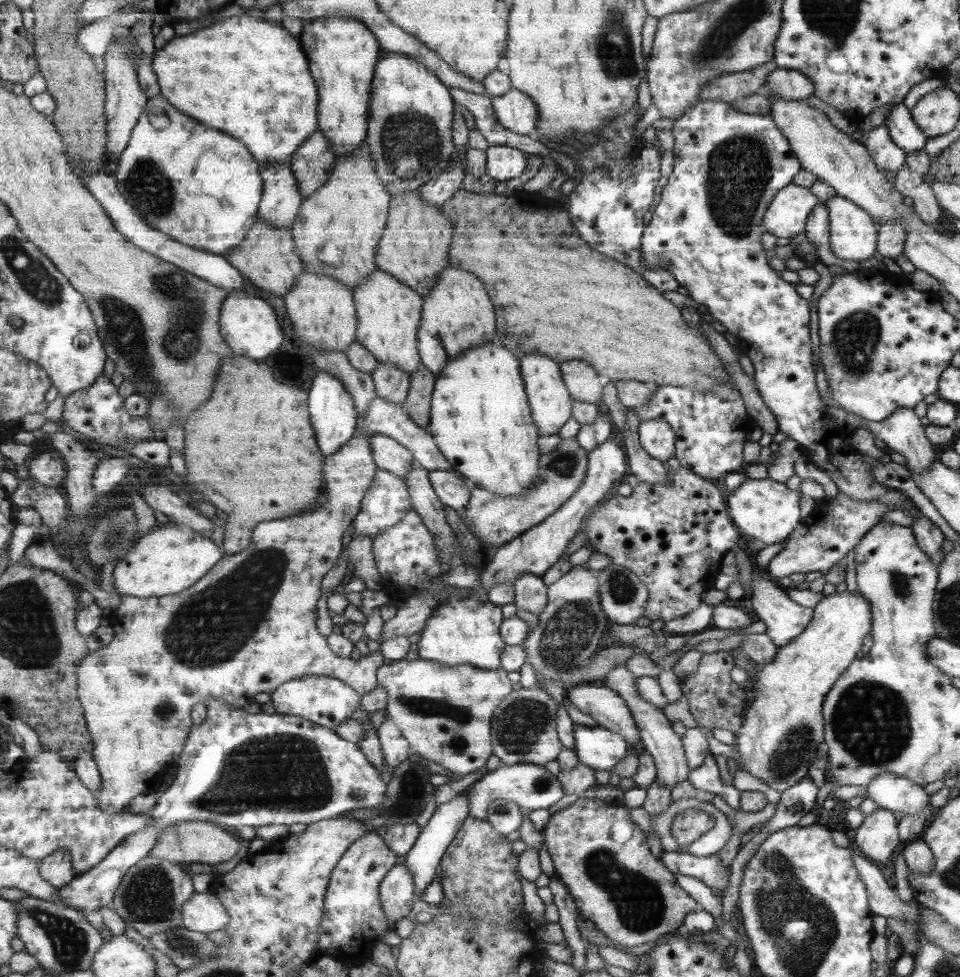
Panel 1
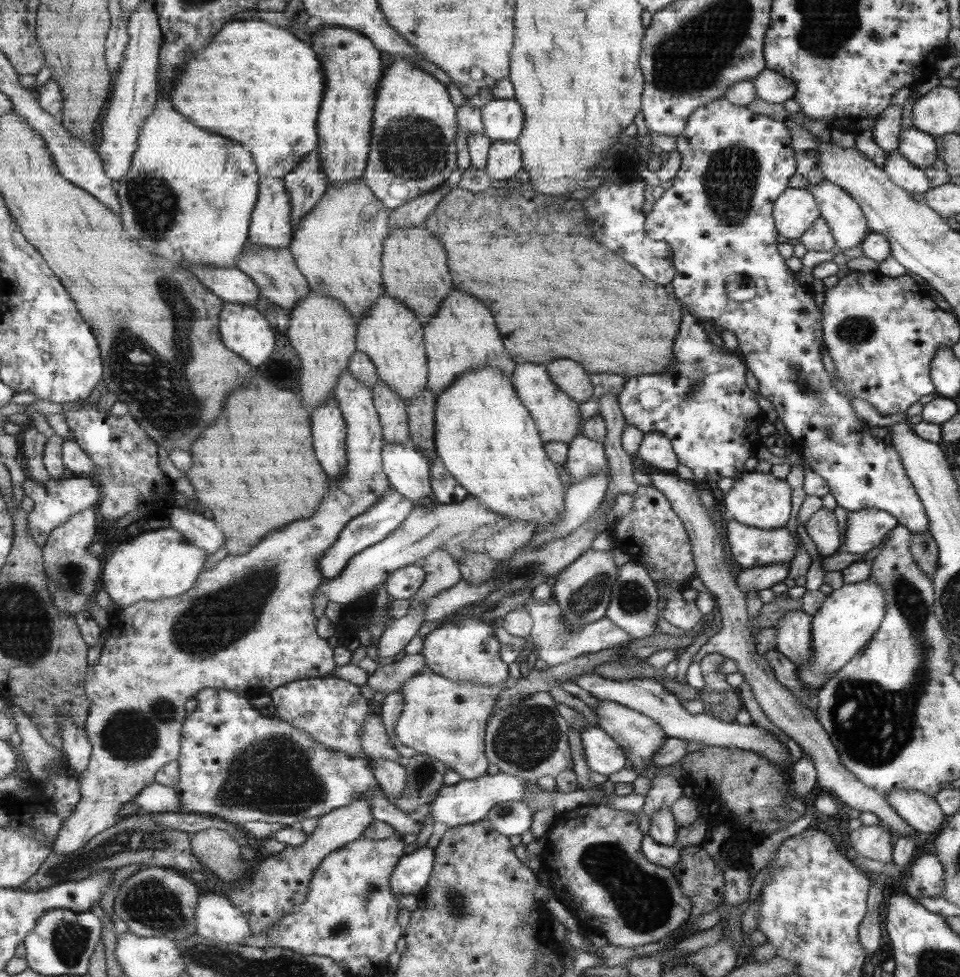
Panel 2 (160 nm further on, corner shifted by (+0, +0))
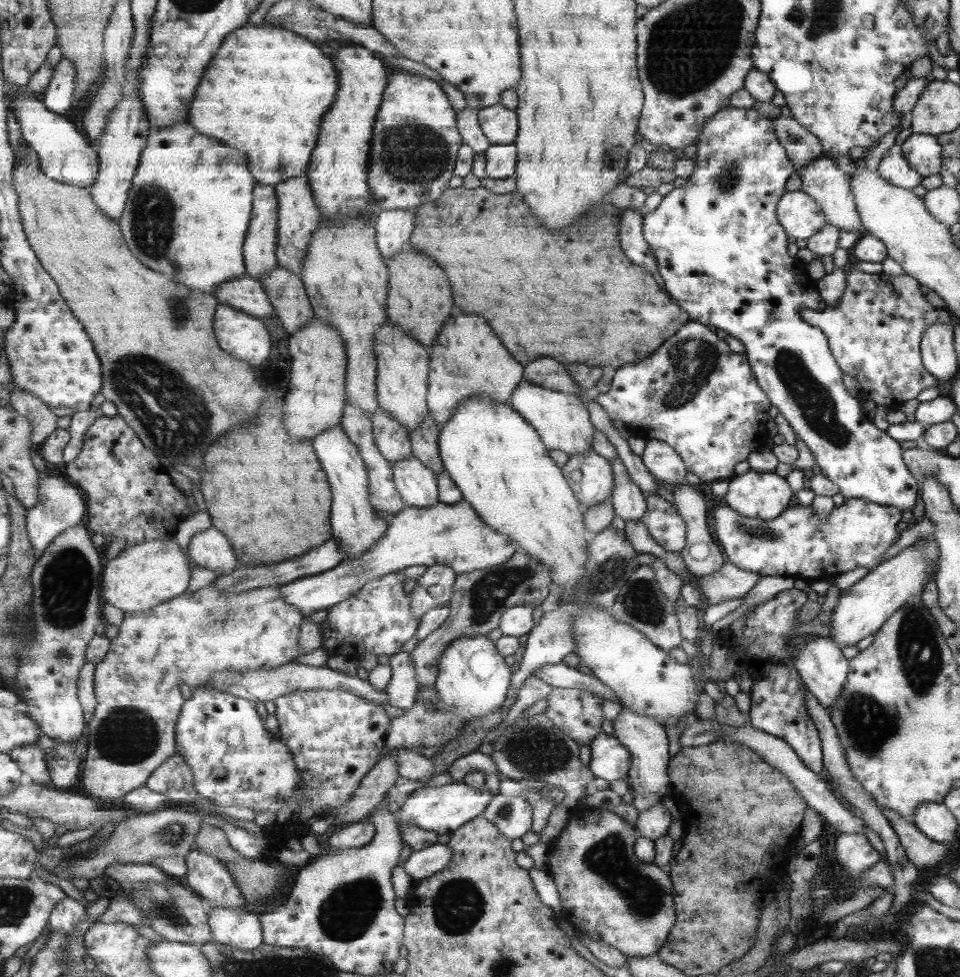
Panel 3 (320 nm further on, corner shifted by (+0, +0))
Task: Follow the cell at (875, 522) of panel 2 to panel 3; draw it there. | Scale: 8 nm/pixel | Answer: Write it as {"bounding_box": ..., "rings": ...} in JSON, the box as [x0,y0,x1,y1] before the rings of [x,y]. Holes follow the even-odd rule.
{"bounding_box":[711,498,901,582],"rings":[[[862,498],[843,499],[841,505],[834,506],[829,511],[825,520],[813,516],[814,508],[811,505],[804,507],[799,503],[789,503],[788,508],[773,520],[745,518],[725,502],[720,504],[721,506],[715,506],[711,512],[714,543],[724,554],[725,560],[740,567],[741,570],[756,572],[760,576],[786,575],[792,578],[799,577],[807,582],[819,582],[819,580],[829,581],[829,578],[845,574],[853,568],[872,569],[880,564],[883,554],[900,536],[896,526],[901,521],[901,511],[897,507],[881,506],[879,503]]]}

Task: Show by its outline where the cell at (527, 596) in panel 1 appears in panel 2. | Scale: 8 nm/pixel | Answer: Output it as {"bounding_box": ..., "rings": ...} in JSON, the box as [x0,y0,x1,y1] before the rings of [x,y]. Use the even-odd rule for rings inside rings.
{"bounding_box":[523,597,633,667],"rings":[[[529,597],[523,608],[529,613],[532,620],[532,627],[528,635],[535,642],[536,655],[533,652],[533,656],[543,660],[548,667],[557,666],[580,654],[615,648],[615,646],[621,646],[633,639],[605,616],[601,617],[599,621],[584,624],[578,631],[568,629],[562,617],[562,611],[551,597],[545,601],[533,601],[532,597]]]}

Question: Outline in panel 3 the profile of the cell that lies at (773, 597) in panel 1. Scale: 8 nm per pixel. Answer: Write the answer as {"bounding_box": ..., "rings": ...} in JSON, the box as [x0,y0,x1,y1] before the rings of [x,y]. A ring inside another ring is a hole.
{"bounding_box":[794,636,848,711],"rings":[[[815,636],[794,654],[794,667],[808,692],[827,711],[838,701],[838,693],[843,692],[848,676],[848,660],[841,655],[841,649],[835,641],[827,637]]]}

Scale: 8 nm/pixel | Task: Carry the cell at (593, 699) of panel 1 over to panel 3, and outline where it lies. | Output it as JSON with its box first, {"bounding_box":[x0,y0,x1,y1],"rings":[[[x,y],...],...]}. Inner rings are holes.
{"bounding_box":[611,709,671,796],"rings":[[[622,709],[619,717],[611,724],[614,737],[621,746],[628,750],[631,762],[628,778],[630,791],[634,794],[659,794],[664,796],[668,784],[668,763],[671,761],[668,754],[668,741],[665,730],[659,727],[655,720],[641,717],[630,710]]]}

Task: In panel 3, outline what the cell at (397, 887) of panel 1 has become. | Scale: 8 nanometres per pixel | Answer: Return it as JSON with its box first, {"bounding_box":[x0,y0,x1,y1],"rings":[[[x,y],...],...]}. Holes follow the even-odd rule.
{"bounding_box":[402,843,453,882],"rings":[[[439,843],[426,850],[413,851],[402,865],[415,882],[419,882],[445,870],[451,861],[453,861],[453,848],[449,848],[448,844]]]}

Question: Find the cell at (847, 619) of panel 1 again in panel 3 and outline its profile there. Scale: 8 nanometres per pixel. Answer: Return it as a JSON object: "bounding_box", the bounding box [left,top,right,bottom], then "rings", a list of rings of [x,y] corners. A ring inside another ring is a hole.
{"bounding_box":[827,537,938,649],"rings":[[[932,537],[925,539],[920,545],[911,545],[907,548],[903,548],[903,550],[900,550],[897,554],[894,554],[890,558],[881,561],[879,565],[875,566],[875,568],[869,569],[868,572],[852,586],[841,590],[841,597],[837,601],[837,604],[834,606],[833,612],[831,613],[831,631],[829,633],[829,637],[827,638],[835,641],[838,644],[838,648],[841,649],[844,646],[853,646],[854,644],[857,644],[861,638],[865,638],[865,636],[875,634],[876,630],[879,629],[880,626],[883,625],[884,622],[887,621],[893,613],[900,611],[901,607],[906,604],[906,601],[908,601],[909,598],[912,598],[912,596],[920,596],[922,591],[925,589],[926,578],[928,578],[928,574],[930,574],[930,572],[933,572],[934,579],[936,568],[938,568],[938,542]]]}

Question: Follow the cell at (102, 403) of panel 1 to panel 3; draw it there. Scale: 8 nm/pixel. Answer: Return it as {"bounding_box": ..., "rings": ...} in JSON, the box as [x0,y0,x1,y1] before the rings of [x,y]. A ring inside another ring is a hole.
{"bounding_box":[65,414,191,546],"rings":[[[120,414],[101,415],[85,434],[82,453],[69,464],[65,464],[66,474],[82,488],[87,495],[87,519],[89,529],[94,534],[111,536],[125,540],[125,546],[135,546],[151,540],[167,540],[177,534],[177,528],[191,515],[189,498],[179,490],[168,473],[169,469],[159,462],[158,456],[149,450],[137,433]]]}

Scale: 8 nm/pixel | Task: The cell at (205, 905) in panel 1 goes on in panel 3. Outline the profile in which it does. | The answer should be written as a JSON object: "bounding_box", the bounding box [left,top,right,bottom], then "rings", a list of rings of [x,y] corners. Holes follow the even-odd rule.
{"bounding_box":[210,907,266,952],"rings":[[[211,907],[210,925],[215,941],[227,946],[253,952],[266,943],[259,912]]]}

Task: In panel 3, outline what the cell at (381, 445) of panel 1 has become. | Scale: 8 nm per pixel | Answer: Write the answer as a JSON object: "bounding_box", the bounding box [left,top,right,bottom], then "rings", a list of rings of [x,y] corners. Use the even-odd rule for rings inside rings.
{"bounding_box":[393,456,440,508],"rings":[[[416,456],[393,464],[394,479],[407,507],[427,508],[440,502],[438,474],[427,468]]]}

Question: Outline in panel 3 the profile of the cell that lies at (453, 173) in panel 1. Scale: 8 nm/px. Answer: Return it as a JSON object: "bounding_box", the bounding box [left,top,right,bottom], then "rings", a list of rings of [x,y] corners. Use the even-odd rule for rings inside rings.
{"bounding_box":[377,209,416,259],"rings":[[[416,209],[379,211],[377,247],[385,259],[397,257],[409,245],[416,227]]]}

